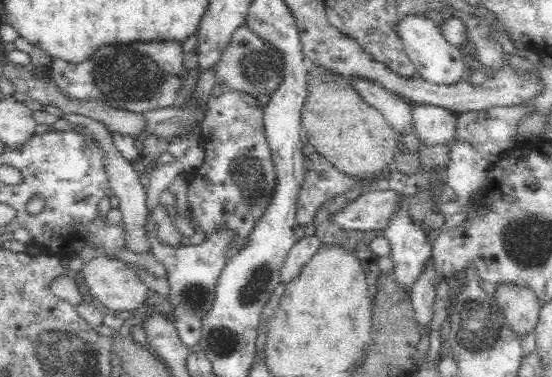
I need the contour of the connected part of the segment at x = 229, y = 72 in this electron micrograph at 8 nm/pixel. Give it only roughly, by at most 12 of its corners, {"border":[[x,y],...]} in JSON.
{"border":[[246,25],[237,28],[214,86],[273,98],[287,57]]}

